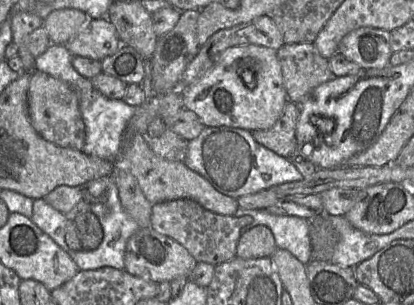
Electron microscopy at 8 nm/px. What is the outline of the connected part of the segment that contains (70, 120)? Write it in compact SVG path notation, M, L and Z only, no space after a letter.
M32 71L28 90L28 108L35 130L47 141L60 147L83 151L86 129L75 88L41 71Z

